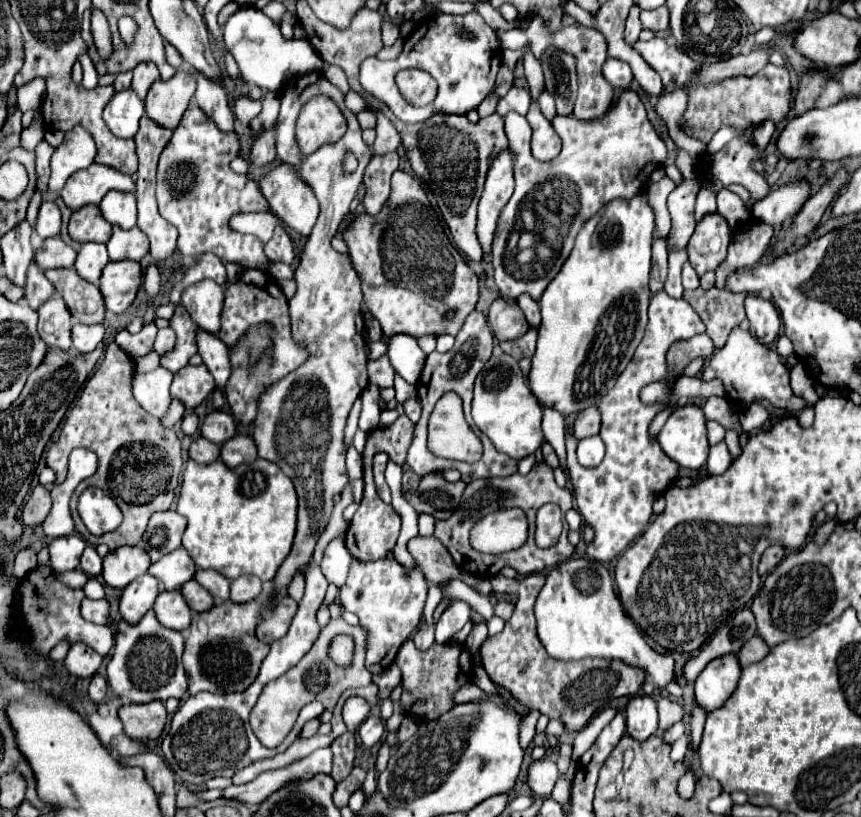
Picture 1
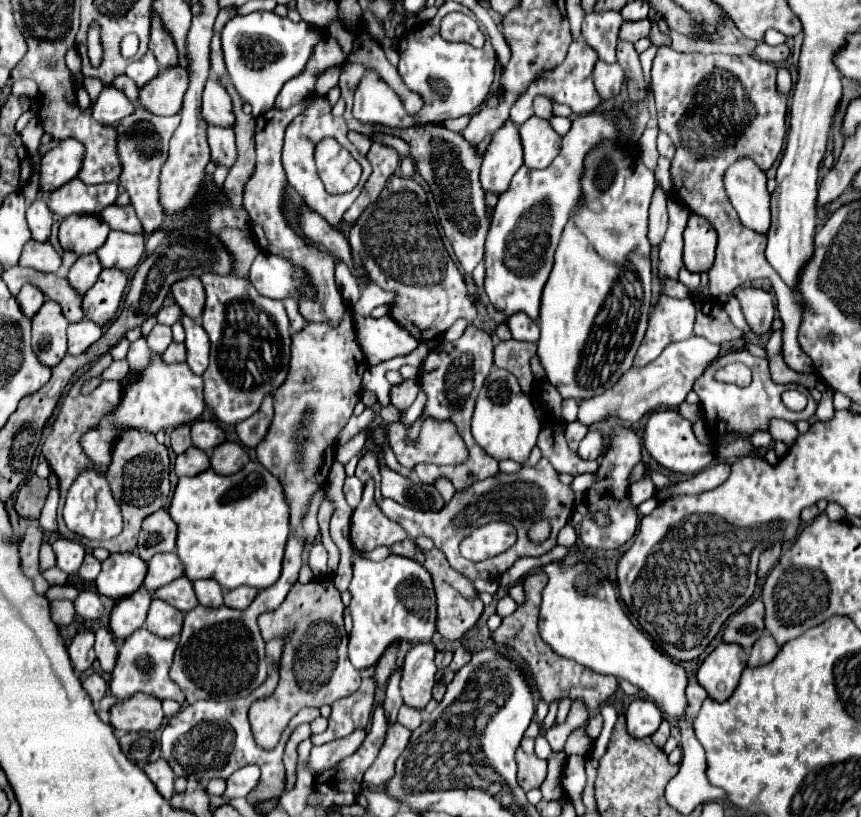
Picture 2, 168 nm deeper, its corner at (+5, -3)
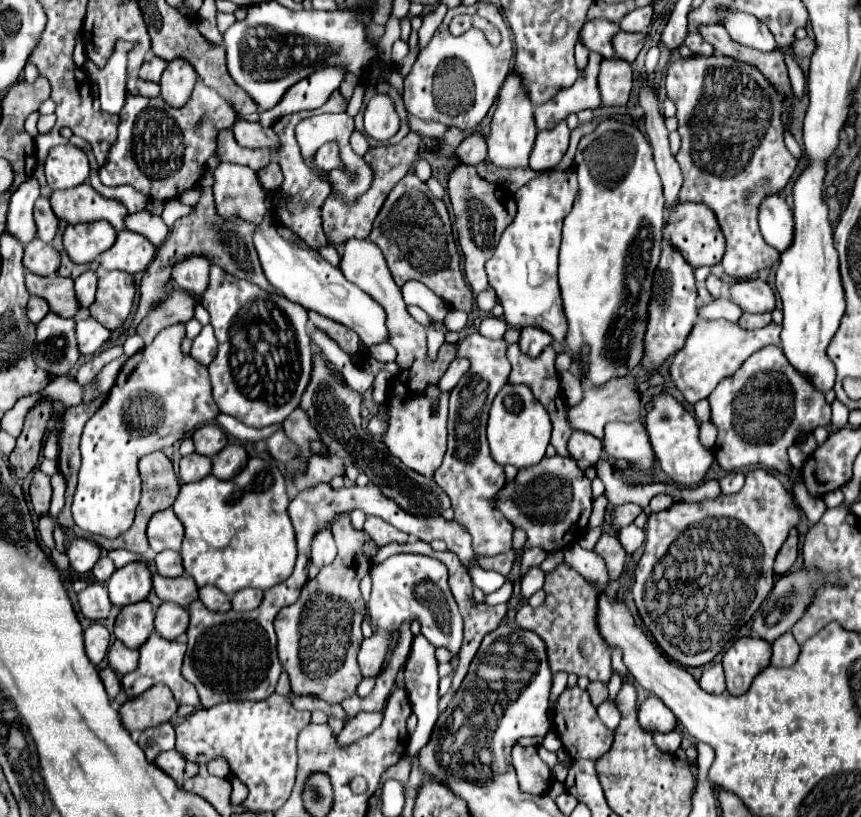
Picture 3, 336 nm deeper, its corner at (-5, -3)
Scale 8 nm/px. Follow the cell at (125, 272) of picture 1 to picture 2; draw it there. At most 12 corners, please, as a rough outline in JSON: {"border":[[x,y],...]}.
{"border":[[102,269],[82,299],[100,327],[114,321],[128,277]]}

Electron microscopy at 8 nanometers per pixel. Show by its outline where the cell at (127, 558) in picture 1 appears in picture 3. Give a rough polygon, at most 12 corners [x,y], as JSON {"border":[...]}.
{"border":[[136,561],[114,571],[110,601],[118,607],[144,601],[152,567]]}

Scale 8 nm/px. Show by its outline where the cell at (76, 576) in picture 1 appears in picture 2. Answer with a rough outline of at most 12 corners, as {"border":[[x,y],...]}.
{"border":[[50,567],[42,577],[50,585],[64,585],[68,575],[62,569]]}

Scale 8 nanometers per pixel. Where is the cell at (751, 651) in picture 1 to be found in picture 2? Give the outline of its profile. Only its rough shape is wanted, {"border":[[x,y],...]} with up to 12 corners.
{"border":[[768,633],[750,649],[748,667],[770,663],[780,647]]}

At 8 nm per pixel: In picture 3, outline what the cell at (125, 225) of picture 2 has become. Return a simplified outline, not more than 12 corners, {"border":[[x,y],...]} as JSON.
{"border":[[148,211],[126,215],[124,227],[160,245],[168,227]]}

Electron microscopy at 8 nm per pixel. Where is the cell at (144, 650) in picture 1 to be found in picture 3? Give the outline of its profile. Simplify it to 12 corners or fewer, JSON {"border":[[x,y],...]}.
{"border":[[158,633],[138,649],[138,667],[122,677],[128,697],[156,683],[178,705],[200,705],[180,675],[186,643]]}

